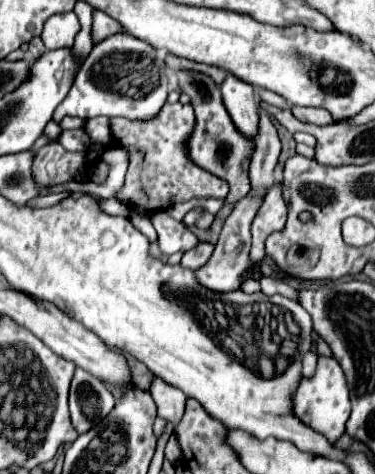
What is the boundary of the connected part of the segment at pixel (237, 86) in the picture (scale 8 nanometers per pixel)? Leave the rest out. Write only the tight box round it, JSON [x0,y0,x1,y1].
[221,73,259,137]

